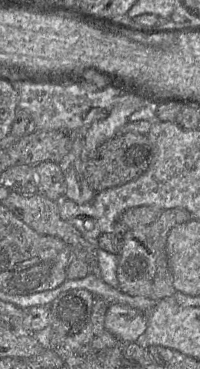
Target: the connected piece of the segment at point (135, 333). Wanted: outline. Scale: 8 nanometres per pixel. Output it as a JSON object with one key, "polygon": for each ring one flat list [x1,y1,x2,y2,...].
{"polygon":[[122,304,108,306,105,328,125,344,141,342,148,325,147,313]]}

